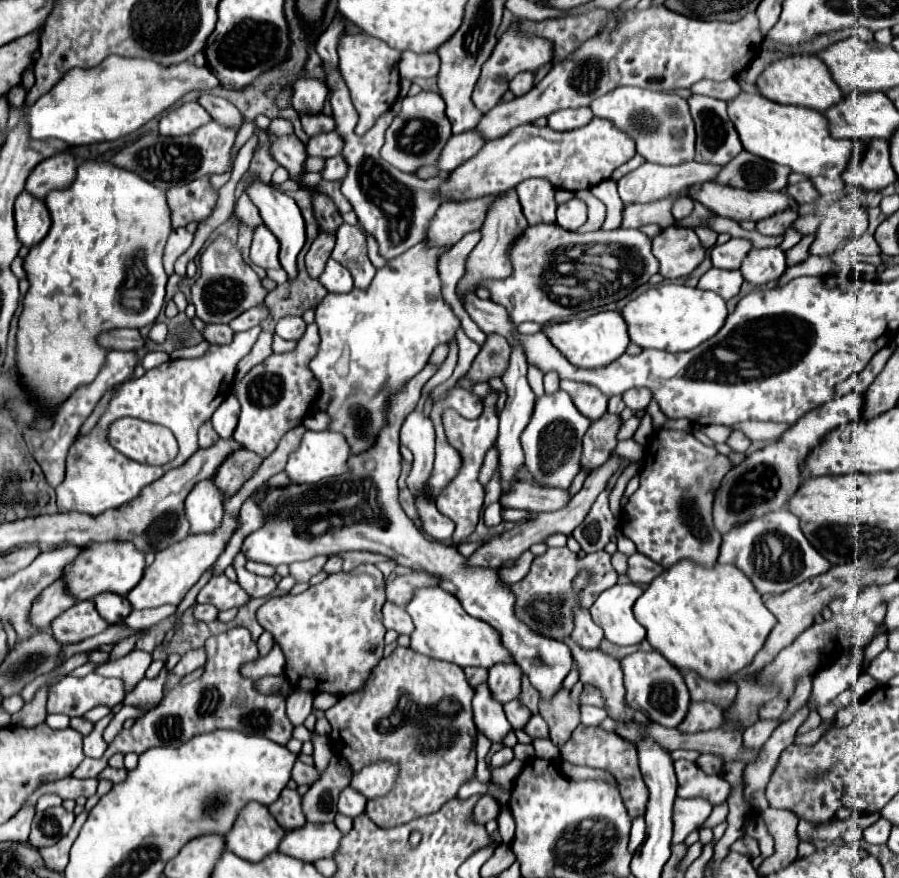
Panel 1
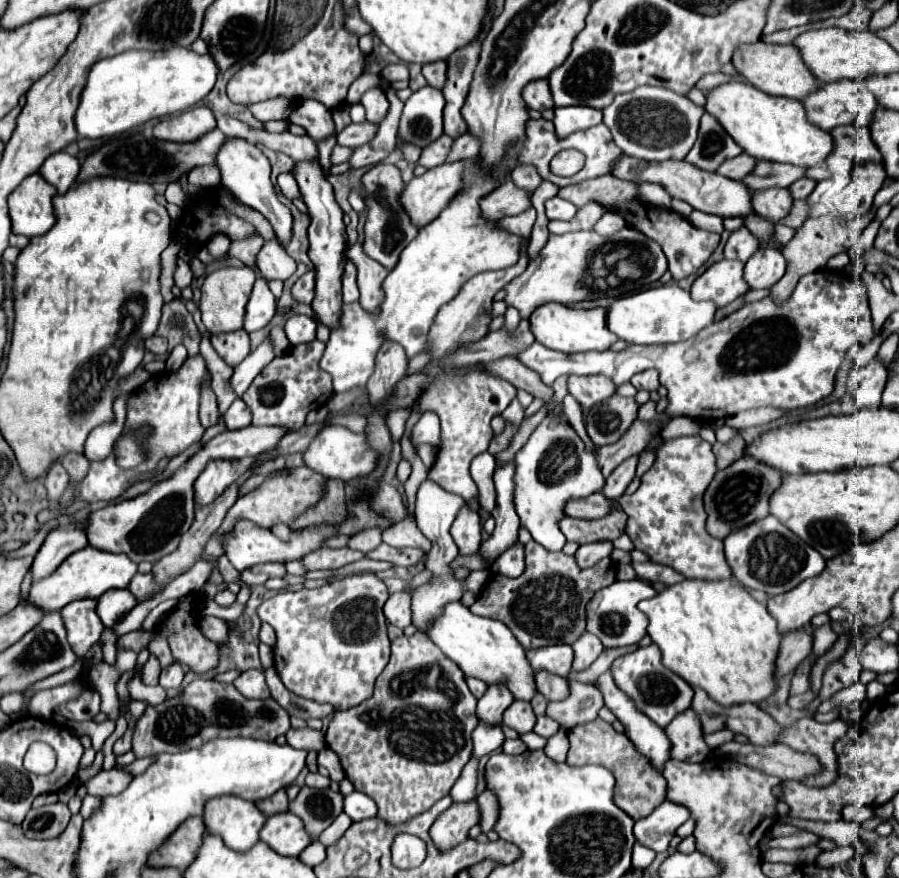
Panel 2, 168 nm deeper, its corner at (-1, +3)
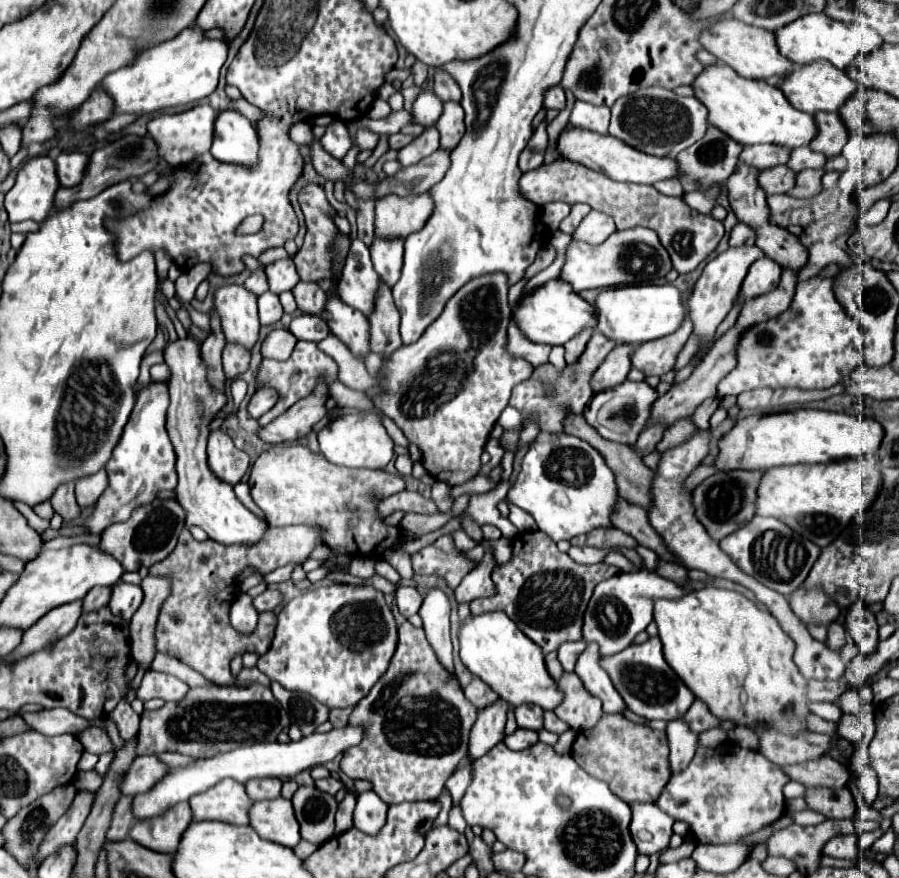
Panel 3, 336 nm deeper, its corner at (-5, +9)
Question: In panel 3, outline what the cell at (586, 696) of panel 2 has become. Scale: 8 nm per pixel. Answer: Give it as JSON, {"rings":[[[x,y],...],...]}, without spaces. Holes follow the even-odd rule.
{"rings":[[[563,673],[559,681],[563,701],[555,709],[557,717],[563,719],[571,729],[591,729],[601,717],[601,705],[597,697],[591,697],[575,673]]]}

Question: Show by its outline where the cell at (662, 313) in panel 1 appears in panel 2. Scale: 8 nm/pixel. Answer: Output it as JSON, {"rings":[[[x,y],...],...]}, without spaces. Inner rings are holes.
{"rings":[[[677,283],[661,285],[655,289],[641,291],[631,297],[615,299],[607,307],[607,327],[619,339],[637,345],[653,345],[653,343],[677,343],[691,339],[703,327],[715,321],[715,305],[707,301],[693,301],[689,291],[681,289]]]}

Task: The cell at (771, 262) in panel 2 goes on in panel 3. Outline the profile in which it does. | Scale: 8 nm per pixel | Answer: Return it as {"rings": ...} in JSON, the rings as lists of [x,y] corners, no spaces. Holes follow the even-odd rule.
{"rings":[[[761,257],[749,267],[749,273],[743,281],[741,293],[749,299],[757,297],[761,293],[767,293],[767,291],[777,287],[777,283],[781,279],[781,273],[783,273],[783,269],[779,267],[779,263],[775,263],[769,257]]]}

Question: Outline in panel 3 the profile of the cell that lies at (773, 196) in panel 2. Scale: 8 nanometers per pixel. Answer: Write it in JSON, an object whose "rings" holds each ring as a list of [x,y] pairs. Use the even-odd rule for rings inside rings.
{"rings":[[[779,165],[775,169],[761,171],[757,177],[757,183],[765,191],[765,195],[787,193],[795,185],[795,173],[791,169],[785,169],[785,165]]]}

